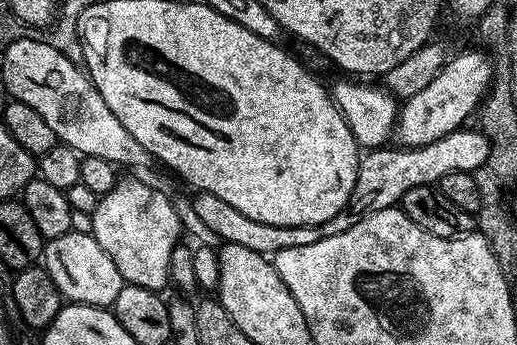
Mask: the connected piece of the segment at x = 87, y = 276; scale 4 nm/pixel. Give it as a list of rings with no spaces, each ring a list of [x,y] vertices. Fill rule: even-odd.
[[[72,231],[48,240],[43,247],[41,258],[45,269],[63,299],[73,305],[92,305],[98,309],[111,307],[121,294],[125,282],[117,263],[101,248],[101,243],[89,234]]]

